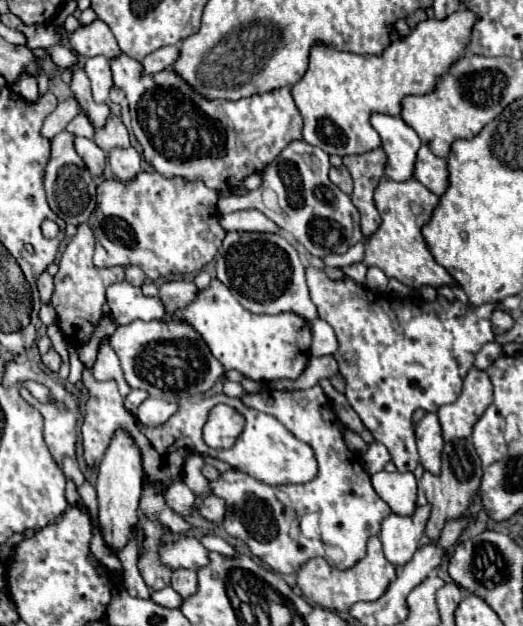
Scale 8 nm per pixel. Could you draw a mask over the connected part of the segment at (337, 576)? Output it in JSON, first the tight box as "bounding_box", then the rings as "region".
{"bounding_box":[298,536,396,610],"region":[[[372,536],[368,540],[368,554],[356,562],[352,568],[348,570],[338,570],[334,566],[330,566],[324,558],[310,558],[308,562],[304,562],[298,570],[298,588],[302,590],[304,598],[316,606],[328,608],[328,610],[350,610],[350,606],[354,602],[360,600],[378,600],[388,584],[396,578],[396,568],[384,558],[382,554],[382,542],[378,540],[378,536]]]}

